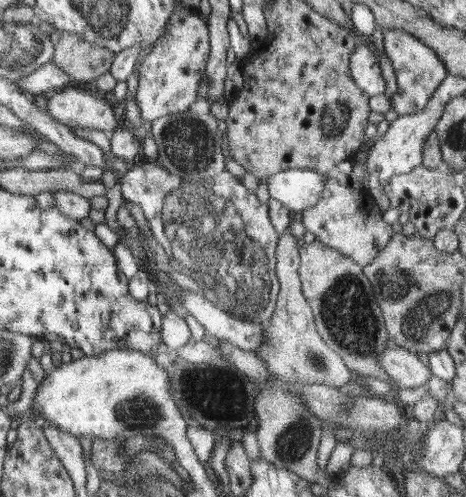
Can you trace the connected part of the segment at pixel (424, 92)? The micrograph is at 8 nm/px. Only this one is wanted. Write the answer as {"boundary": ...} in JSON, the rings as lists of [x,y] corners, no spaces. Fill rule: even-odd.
{"boundary":[[[382,29],[384,52],[391,61],[394,76],[397,77],[398,90],[392,96],[391,106],[397,111],[398,116],[414,114],[426,107],[432,98],[432,93],[443,84],[448,72],[445,64],[436,55],[436,52],[414,38],[414,35],[402,29]]]}

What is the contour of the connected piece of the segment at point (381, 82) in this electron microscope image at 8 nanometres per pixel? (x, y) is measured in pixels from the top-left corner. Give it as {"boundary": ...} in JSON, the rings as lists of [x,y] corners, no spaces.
{"boundary":[[[366,41],[360,43],[351,61],[356,82],[371,96],[382,95],[387,88],[387,79],[383,76],[382,67],[368,47]]]}

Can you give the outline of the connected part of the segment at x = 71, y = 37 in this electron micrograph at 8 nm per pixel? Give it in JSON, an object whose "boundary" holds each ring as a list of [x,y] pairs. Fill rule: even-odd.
{"boundary":[[[56,28],[52,32],[52,41],[56,45],[56,55],[53,61],[68,71],[75,78],[75,83],[79,81],[93,83],[100,76],[104,76],[106,72],[111,72],[118,56],[112,50],[109,50],[108,47],[96,45],[92,41],[85,40],[82,34],[64,29]]]}

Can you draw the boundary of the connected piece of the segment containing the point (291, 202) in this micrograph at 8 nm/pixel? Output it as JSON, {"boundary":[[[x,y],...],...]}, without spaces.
{"boundary":[[[298,167],[280,172],[268,180],[270,195],[299,215],[322,201],[329,175]]]}

